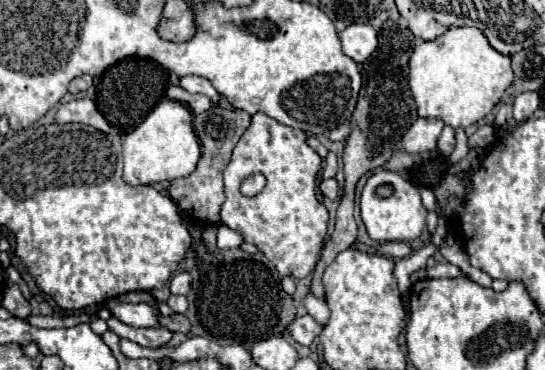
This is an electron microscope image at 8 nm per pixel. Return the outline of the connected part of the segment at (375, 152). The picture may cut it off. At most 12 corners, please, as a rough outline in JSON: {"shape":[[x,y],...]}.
{"shape":[[386,20],[362,64],[344,146],[336,228],[312,272],[356,240],[358,178],[386,164],[418,118],[408,88],[414,36]]}

